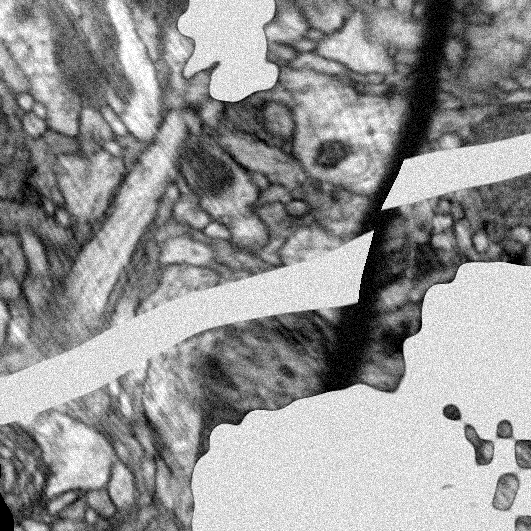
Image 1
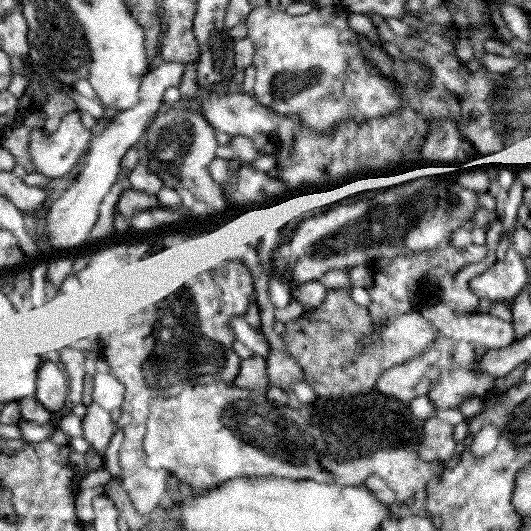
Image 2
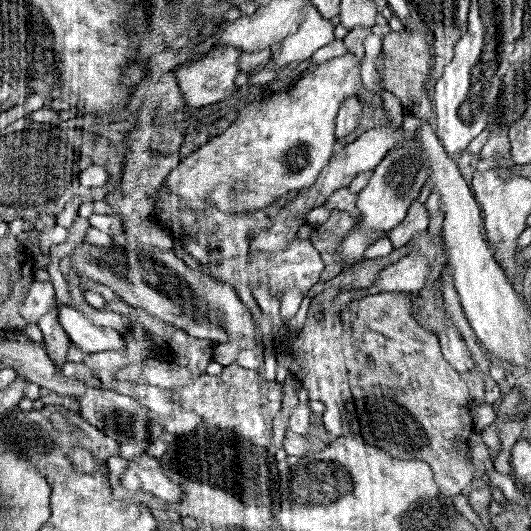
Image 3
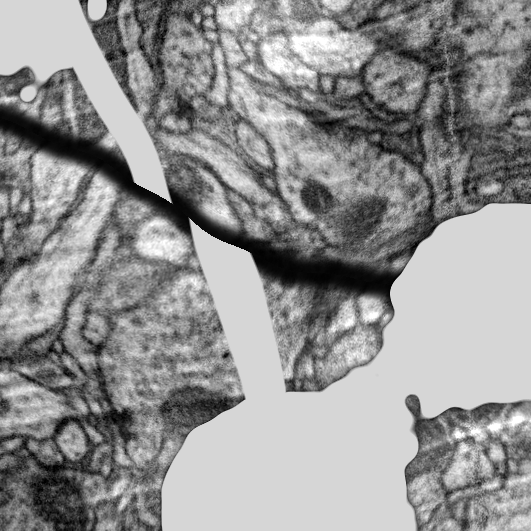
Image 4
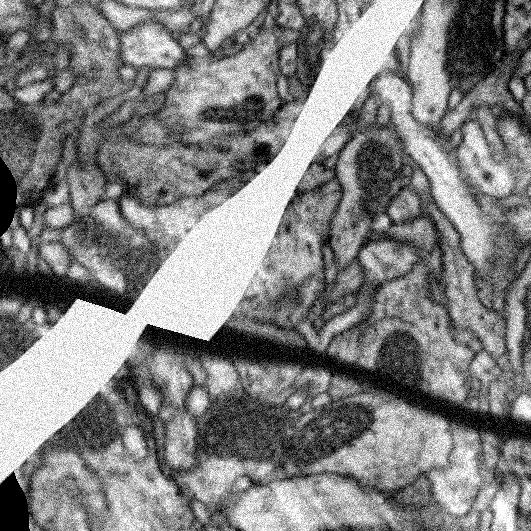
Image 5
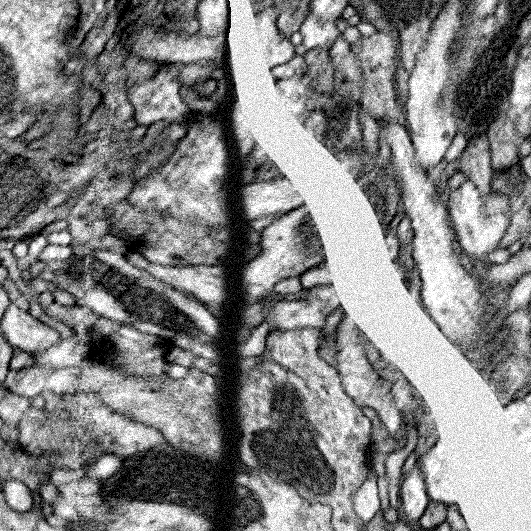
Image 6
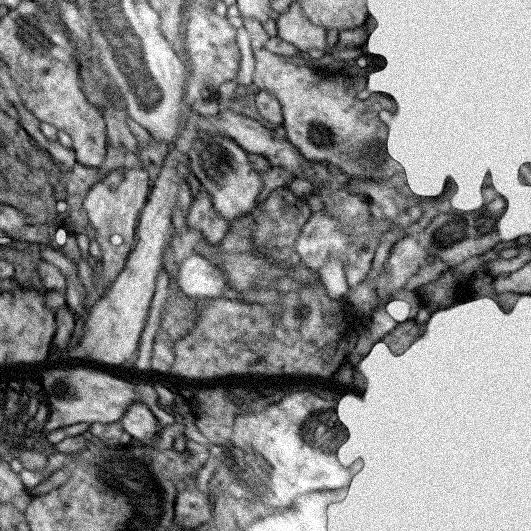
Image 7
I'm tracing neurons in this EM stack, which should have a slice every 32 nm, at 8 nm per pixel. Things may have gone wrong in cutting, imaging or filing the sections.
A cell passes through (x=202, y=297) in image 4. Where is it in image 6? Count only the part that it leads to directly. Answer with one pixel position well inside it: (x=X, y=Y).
(x=299, y=424)

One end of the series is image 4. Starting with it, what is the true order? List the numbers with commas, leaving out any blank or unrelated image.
4, 7, 3, 1, 6, 2, 5

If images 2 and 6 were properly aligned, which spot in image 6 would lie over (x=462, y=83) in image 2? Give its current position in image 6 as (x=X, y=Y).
(x=75, y=173)

